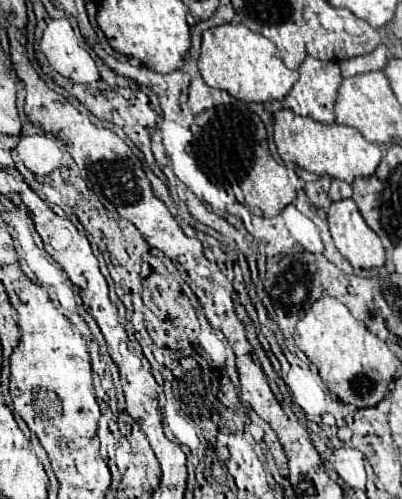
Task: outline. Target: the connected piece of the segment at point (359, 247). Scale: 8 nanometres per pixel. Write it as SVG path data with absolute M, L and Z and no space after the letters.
M353 200L333 202L327 212L327 222L337 250L351 262L353 268L369 270L385 266L385 246L365 224Z

